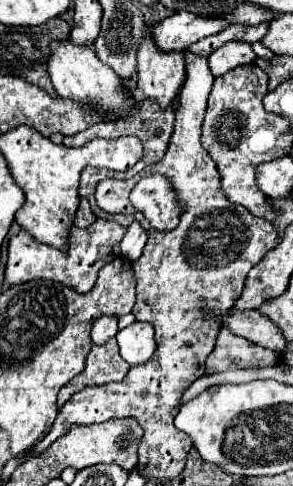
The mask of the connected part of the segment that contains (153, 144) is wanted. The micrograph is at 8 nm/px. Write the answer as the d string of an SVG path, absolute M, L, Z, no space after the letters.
M141 100L141 112L137 112L137 116L129 118L129 120L117 120L117 122L99 122L99 124L93 124L91 128L87 128L85 132L79 132L75 136L65 136L63 144L65 146L83 146L85 142L89 140L95 140L95 138L121 138L121 136L137 136L143 144L143 158L135 164L133 170L143 170L145 166L149 164L155 164L163 158L165 150L167 150L167 144L169 144L169 138L171 138L171 132L173 132L173 120L175 120L175 106L169 108L169 112L161 112L161 108L157 108L157 104L145 104L145 100Z

